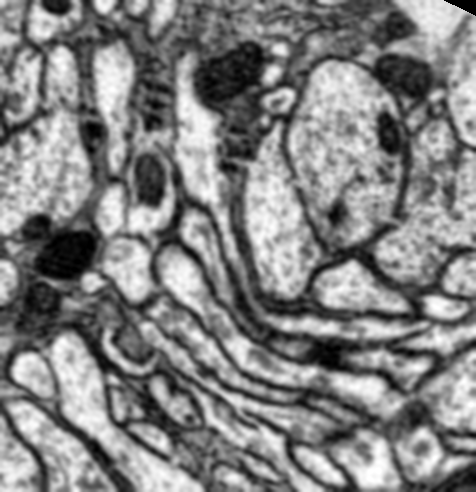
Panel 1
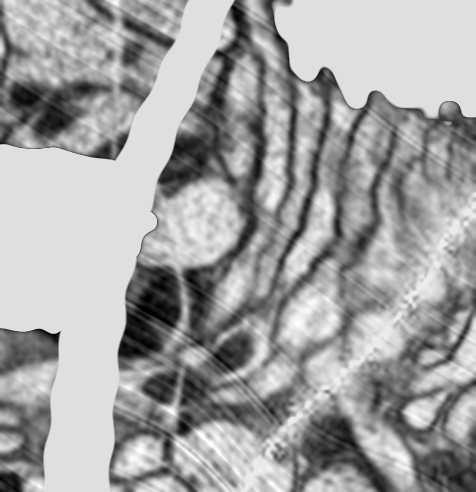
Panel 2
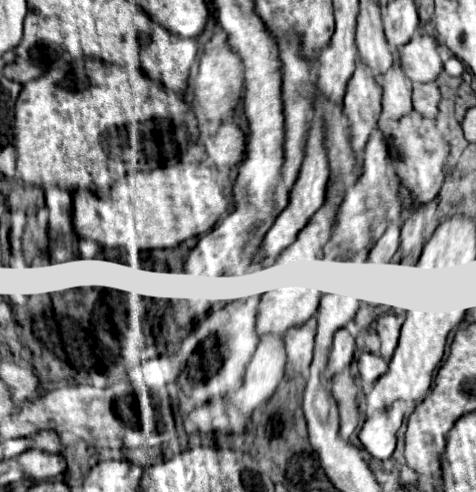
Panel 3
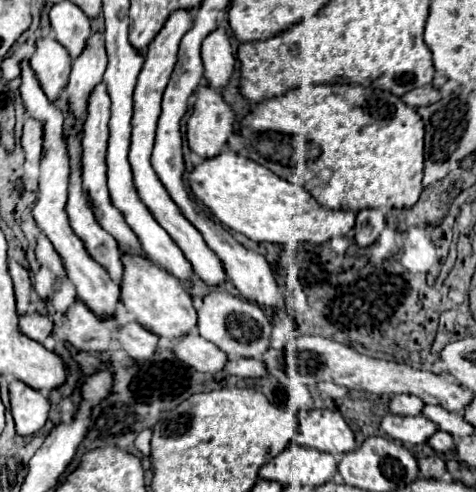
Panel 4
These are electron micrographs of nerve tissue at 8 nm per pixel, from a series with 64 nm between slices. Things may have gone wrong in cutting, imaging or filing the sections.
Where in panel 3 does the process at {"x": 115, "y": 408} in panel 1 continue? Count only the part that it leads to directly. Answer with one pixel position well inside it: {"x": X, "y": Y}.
{"x": 370, "y": 368}

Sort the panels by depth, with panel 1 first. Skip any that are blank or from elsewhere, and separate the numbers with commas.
1, 4, 2, 3

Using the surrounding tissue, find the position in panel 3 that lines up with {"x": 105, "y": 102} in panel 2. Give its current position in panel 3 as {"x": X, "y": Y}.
{"x": 121, "y": 83}

